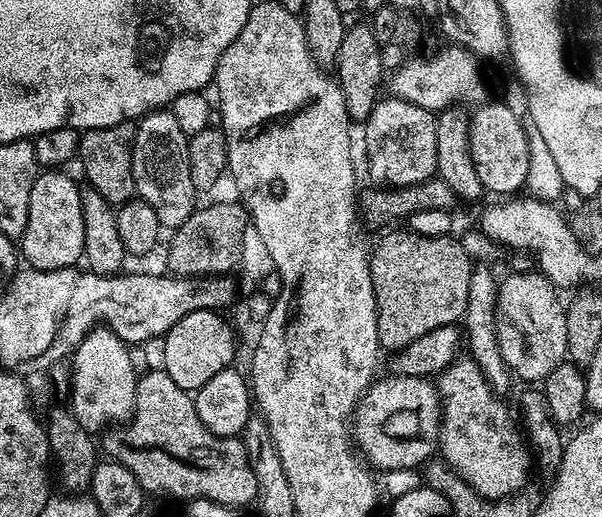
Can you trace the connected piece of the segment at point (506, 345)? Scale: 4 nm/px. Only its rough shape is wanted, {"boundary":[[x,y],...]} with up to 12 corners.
{"boundary":[[537,270],[498,284],[500,353],[520,380],[566,359],[566,312]]}

